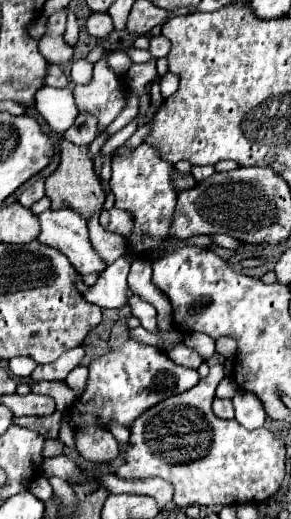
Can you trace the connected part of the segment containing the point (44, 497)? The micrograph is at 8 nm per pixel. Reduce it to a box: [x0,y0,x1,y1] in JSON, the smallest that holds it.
[30,476,52,502]

